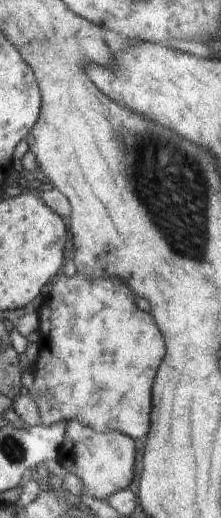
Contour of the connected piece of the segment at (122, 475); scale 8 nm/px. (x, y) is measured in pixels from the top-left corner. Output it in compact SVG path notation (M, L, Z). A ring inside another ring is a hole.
M67 420L65 421L65 438L59 446L57 458L67 473L76 474L81 480L81 484L85 486L85 494L91 494L93 498L107 502L113 493L127 489L131 480L135 478L135 454L137 454L137 448L133 438L121 432L97 432L78 420Z

